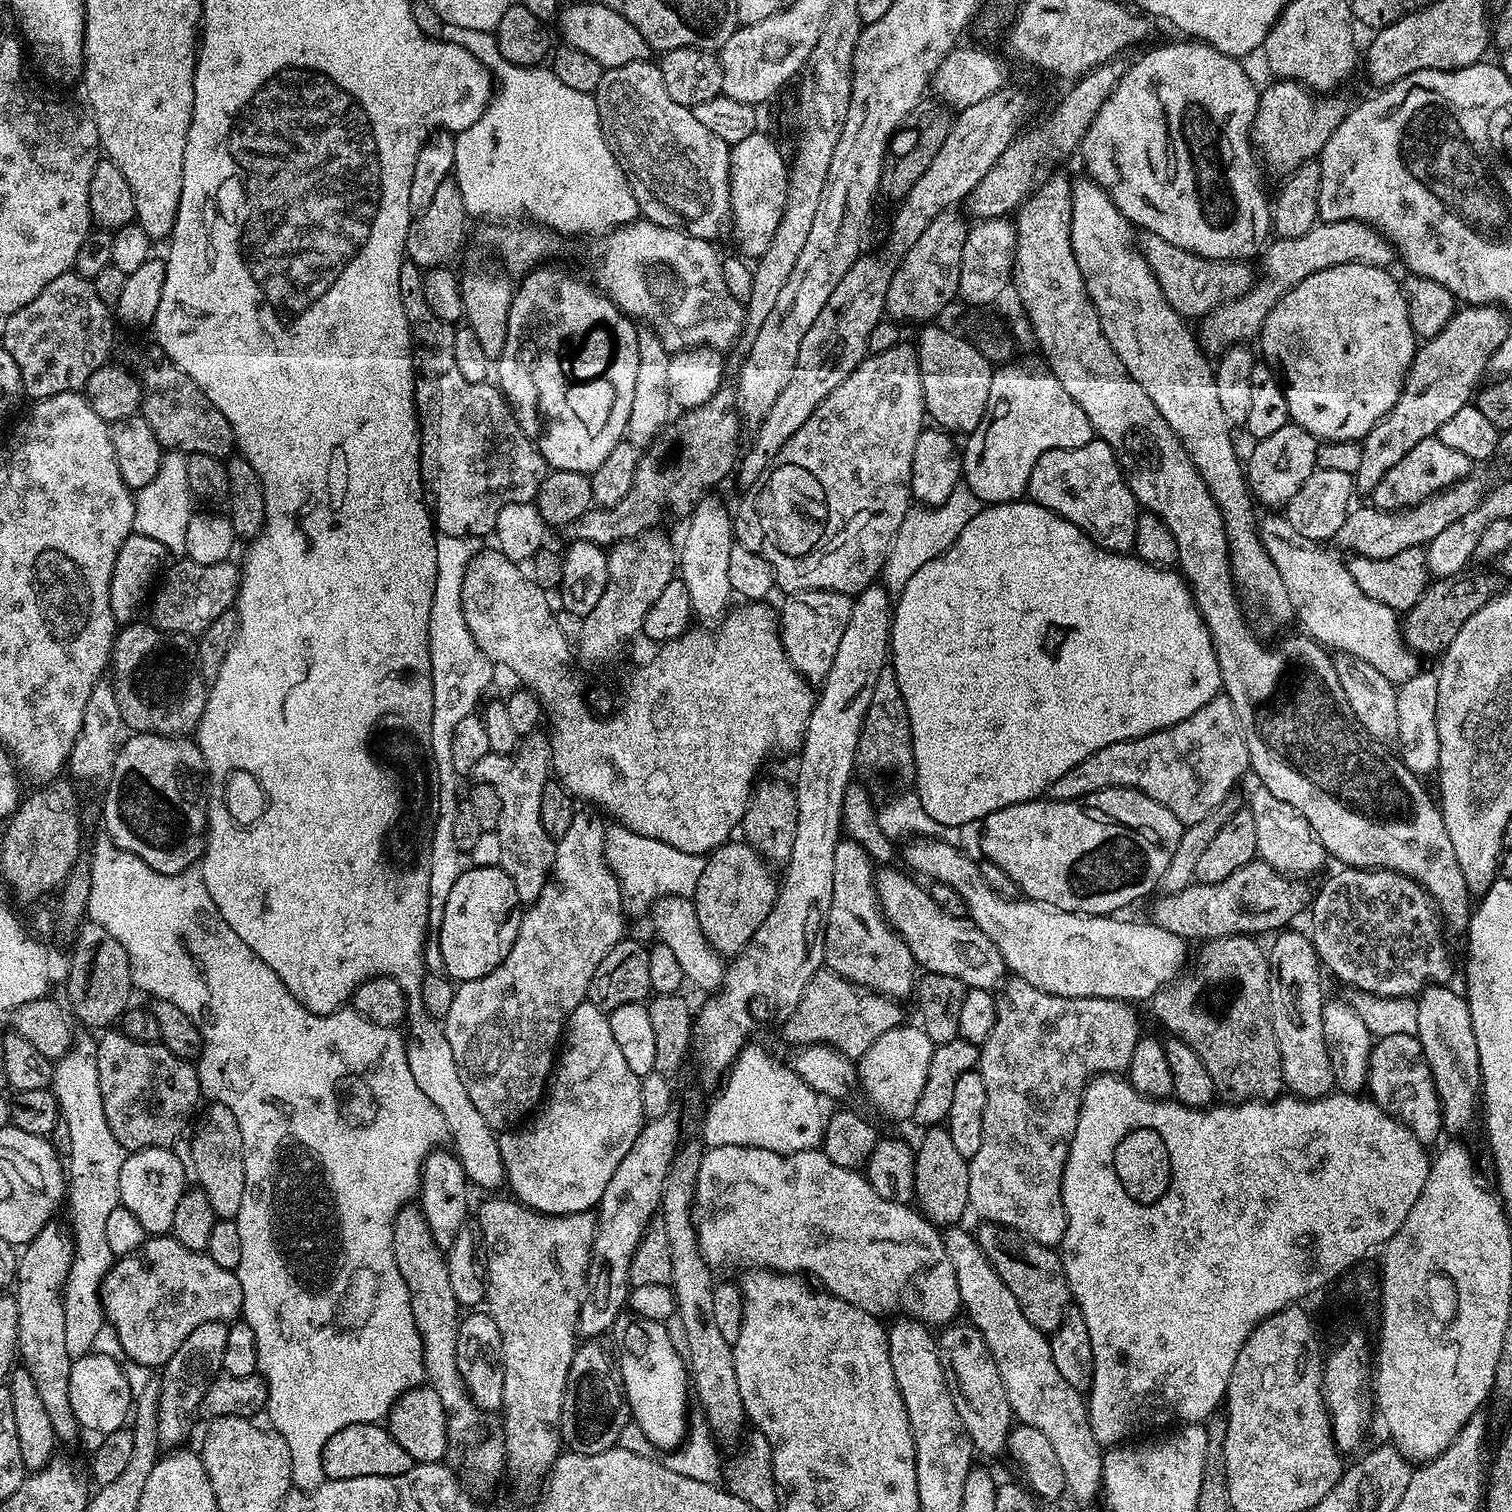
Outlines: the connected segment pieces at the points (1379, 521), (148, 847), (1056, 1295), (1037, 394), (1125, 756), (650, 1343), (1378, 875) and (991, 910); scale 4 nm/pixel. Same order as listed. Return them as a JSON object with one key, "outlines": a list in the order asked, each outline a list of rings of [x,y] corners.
{"outlines":[[[[1470,474],[1465,480],[1459,480],[1449,488],[1435,492],[1422,502],[1398,512],[1387,512],[1375,506],[1353,507],[1334,537],[1334,544],[1337,544],[1335,547],[1341,553],[1348,552],[1347,554],[1362,558],[1394,558],[1394,554],[1402,554],[1402,550],[1407,548],[1427,546],[1431,540],[1438,538],[1438,534],[1442,534],[1442,530],[1446,530],[1446,526],[1458,522],[1458,518],[1463,518],[1465,514],[1470,514],[1470,510],[1482,502],[1486,486],[1483,478],[1476,475]]],[[[137,732],[129,735],[128,741],[122,746],[118,758],[114,762],[114,774],[110,778],[104,796],[104,828],[103,831],[110,837],[112,844],[146,862],[158,874],[178,874],[195,869],[201,863],[204,855],[204,846],[208,834],[208,767],[204,761],[204,755],[199,746],[196,745],[195,739],[185,738],[182,736],[163,736],[162,734],[150,734],[149,732]]],[[[984,1222],[979,1226],[981,1228],[974,1232],[976,1245],[982,1250],[982,1254],[986,1254],[1002,1282],[1006,1282],[1010,1294],[1018,1298],[1018,1306],[1022,1306],[1028,1321],[1045,1334],[1056,1332],[1058,1326],[1062,1326],[1065,1312],[1073,1303],[1059,1251],[1042,1246],[1028,1236],[1023,1236],[1018,1230],[1001,1224]]],[[[1008,362],[997,367],[990,385],[989,404],[981,424],[967,433],[968,445],[963,445],[963,483],[985,505],[1005,504],[1007,500],[1021,499],[1027,493],[1030,482],[1030,470],[1034,470],[1034,462],[1046,454],[1046,450],[1062,450],[1086,446],[1086,442],[1094,439],[1090,426],[1090,418],[1086,418],[1086,410],[1066,394],[1062,382],[1054,378],[1047,370],[1035,372],[1032,368],[1015,368],[1015,363]]],[[[1223,694],[1210,698],[1190,718],[1182,718],[1169,728],[1151,732],[1126,742],[1114,742],[1114,746],[1102,746],[1102,750],[1094,750],[1090,758],[1078,762],[1074,770],[1066,770],[1058,782],[1054,782],[1050,789],[1051,799],[1083,801],[1085,796],[1101,792],[1107,788],[1136,788],[1146,794],[1154,802],[1166,806],[1170,814],[1180,819],[1181,825],[1187,826],[1194,822],[1202,822],[1215,809],[1220,807],[1225,800],[1233,795],[1236,783],[1245,775],[1249,775],[1248,751],[1246,738],[1242,734],[1242,726],[1238,722],[1238,714],[1234,714],[1234,702]]],[[[628,1310],[614,1321],[610,1336],[615,1341],[616,1355],[619,1357],[621,1378],[624,1380],[625,1398],[628,1400],[631,1419],[641,1428],[653,1449],[677,1449],[685,1440],[689,1427],[690,1408],[668,1408],[668,1384],[660,1384],[660,1352],[672,1352],[675,1348],[674,1343],[670,1342],[670,1336],[663,1323],[650,1318],[642,1318]]],[[[1344,866],[1339,870],[1341,872],[1334,873],[1333,876],[1321,886],[1320,892],[1318,888],[1310,905],[1310,913],[1312,912],[1312,929],[1310,929],[1310,935],[1312,945],[1318,954],[1321,965],[1323,965],[1327,971],[1329,968],[1342,983],[1349,984],[1349,989],[1365,992],[1366,994],[1374,994],[1382,998],[1390,998],[1391,1000],[1397,1000],[1403,996],[1416,998],[1419,997],[1425,988],[1431,985],[1447,985],[1449,981],[1451,981],[1448,979],[1452,976],[1452,956],[1448,953],[1447,942],[1444,941],[1446,932],[1442,927],[1440,914],[1436,911],[1436,906],[1432,903],[1432,899],[1428,897],[1427,890],[1418,882],[1414,882],[1409,876],[1403,876],[1402,874],[1391,872],[1385,868],[1350,868]]],[[[912,838],[907,841],[908,844],[902,848],[902,858],[908,862],[909,866],[913,868],[913,873],[921,872],[924,876],[929,876],[929,881],[937,884],[949,884],[954,886],[954,890],[958,890],[962,900],[966,902],[966,910],[968,911],[967,919],[978,926],[978,930],[982,930],[982,934],[986,934],[986,938],[990,938],[990,942],[994,942],[994,946],[998,946],[998,954],[1002,954],[1004,959],[1005,969],[1013,977],[1024,979],[1030,986],[1037,987],[1038,990],[1045,991],[1046,994],[1061,996],[1062,998],[1070,999],[1112,999],[1123,1000],[1127,1002],[1137,1002],[1136,1000],[1144,1000],[1144,1002],[1151,1001],[1155,992],[1160,992],[1165,986],[1172,983],[1181,975],[1182,969],[1180,967],[1184,964],[1184,959],[1188,956],[1189,945],[1178,934],[1170,934],[1170,930],[1162,930],[1151,922],[1145,924],[1135,924],[1132,920],[1116,920],[1115,915],[1110,916],[1084,916],[1080,912],[1063,912],[1057,908],[1050,908],[1046,904],[1038,904],[1034,900],[1027,898],[1013,898],[1010,896],[1003,896],[994,890],[990,890],[990,886],[986,886],[986,878],[982,878],[982,870],[979,863],[974,859],[971,860],[964,852],[959,852],[958,849],[948,845],[948,842],[940,840],[923,840],[920,838]]]]}

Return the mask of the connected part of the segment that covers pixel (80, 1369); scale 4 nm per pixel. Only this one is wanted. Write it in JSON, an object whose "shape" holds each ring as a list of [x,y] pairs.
{"shape":[[[91,1351],[88,1355],[73,1360],[70,1366],[70,1402],[85,1433],[107,1434],[125,1427],[134,1408],[134,1394],[128,1385],[127,1371],[120,1360],[106,1354]]]}

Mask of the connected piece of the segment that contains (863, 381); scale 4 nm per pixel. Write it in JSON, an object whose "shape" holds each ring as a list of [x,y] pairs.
{"shape":[[[911,343],[896,344],[893,348],[884,348],[881,352],[873,351],[865,356],[861,364],[848,375],[842,382],[842,386],[830,393],[806,418],[806,426],[798,430],[778,450],[778,454],[772,459],[771,464],[764,473],[743,493],[740,505],[734,511],[734,536],[746,550],[754,550],[754,554],[762,554],[766,562],[776,575],[776,588],[784,594],[794,592],[805,592],[813,588],[814,590],[830,590],[831,592],[847,592],[849,594],[859,594],[863,588],[867,588],[881,575],[884,567],[884,560],[888,556],[888,547],[892,545],[892,539],[898,534],[898,526],[906,518],[910,505],[913,503],[911,494],[911,467],[913,465],[914,446],[917,445],[919,434],[926,427],[926,413],[923,398],[922,378],[919,374],[919,358],[916,356],[916,349]]]}

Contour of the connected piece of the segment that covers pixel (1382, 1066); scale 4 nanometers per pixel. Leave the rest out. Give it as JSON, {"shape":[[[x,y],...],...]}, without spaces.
{"shape":[[[1390,1034],[1379,1037],[1373,1043],[1366,1088],[1376,1105],[1407,1126],[1420,1139],[1421,1144],[1432,1146],[1442,1136],[1444,1123],[1438,1090],[1434,1086],[1422,1042],[1416,1035]]]}

